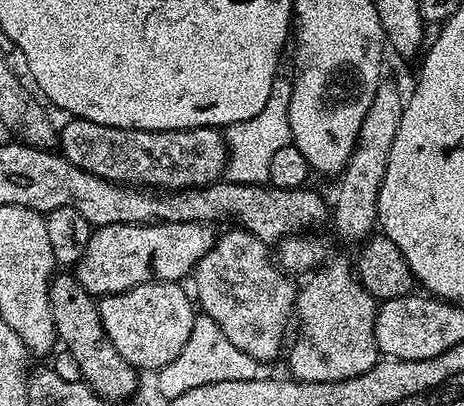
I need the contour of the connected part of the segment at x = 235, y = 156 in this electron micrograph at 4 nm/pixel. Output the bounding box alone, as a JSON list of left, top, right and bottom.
[223,78,292,185]

